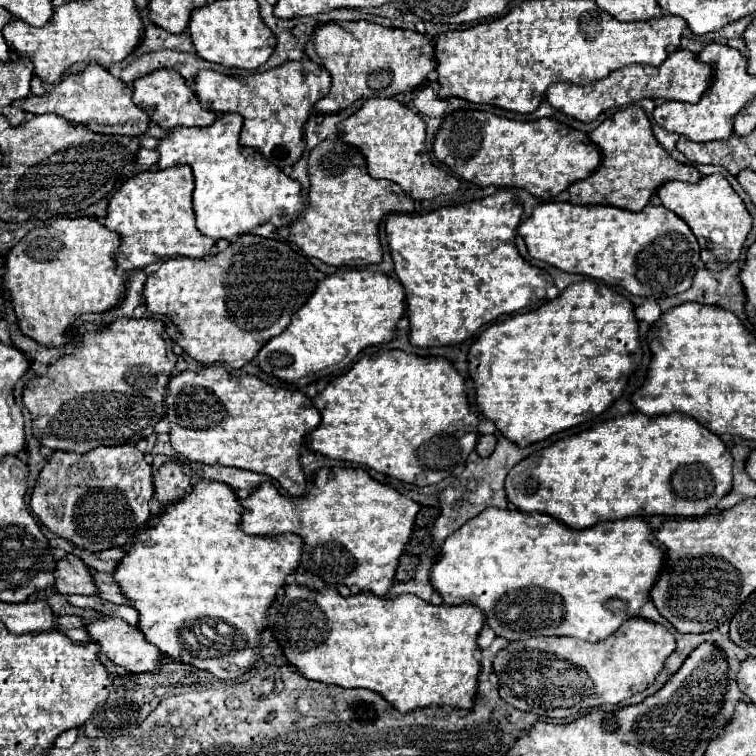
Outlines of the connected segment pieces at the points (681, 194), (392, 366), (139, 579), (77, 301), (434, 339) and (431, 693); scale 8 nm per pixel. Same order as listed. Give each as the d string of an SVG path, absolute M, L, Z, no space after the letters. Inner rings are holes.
M723 174L703 176L697 184L679 180L665 182L657 190L657 198L665 208L683 218L687 226L693 230L701 246L701 260L709 270L723 270L739 258L743 242L751 230L751 216L743 200L735 194L735 190L731 188L731 184L725 180Z
M379 350L371 358L359 360L351 370L327 382L323 392L313 398L321 414L321 424L307 434L309 450L333 460L357 462L401 482L429 486L459 474L467 456L475 450L477 414L471 412L465 394L465 382L445 358L423 358L403 350Z
M199 480L191 494L167 504L155 522L141 530L113 572L121 594L139 612L139 624L147 642L155 644L165 656L207 670L223 680L243 676L259 658L259 632L265 628L267 608L275 600L285 578L299 566L303 540L297 534L249 536L239 532L239 504L231 486Z
M59 218L59 220L55 220L55 222L49 224L49 226L33 228L21 242L17 242L17 244L7 252L5 274L3 274L3 288L9 290L9 294L11 294L11 304L13 304L13 310L15 310L15 314L17 314L17 320L19 320L19 330L21 330L25 336L33 338L35 342L39 342L39 344L43 344L43 346L59 346L59 344L67 342L65 330L67 330L77 318L81 318L83 314L101 314L101 312L105 312L105 310L117 306L119 300L123 298L123 290L125 290L123 278L117 274L117 266L115 266L115 258L113 258L113 254L115 254L117 248L119 248L119 236L117 236L115 232L107 230L107 228L105 228L99 220L95 220L95 218Z
M497 190L495 194L487 196L487 198L481 198L481 200L473 200L473 202L467 202L467 204L459 204L459 206L445 206L445 208L439 208L439 210L433 210L429 214L419 214L419 216L413 216L413 214L391 214L387 220L385 220L385 234L387 234L387 242L389 242L389 252L391 252L391 258L393 258L393 264L395 264L395 274L399 278L399 282L403 284L405 288L405 300L407 300L407 318L409 318L409 342L413 346L421 346L421 348L429 348L429 346L453 346L453 344L461 344L463 340L471 338L479 328L491 324L493 320L497 320L499 316L503 314L513 314L513 312L519 312L523 308L529 308L531 304L539 304L545 300L545 290L547 286L551 284L549 282L549 276L537 268L537 266L531 266L529 262L525 262L519 252L517 252L517 246L515 246L515 230L521 222L521 212L523 212L523 204L519 200L513 198L513 194L509 190Z
M289 584L273 602L277 620L273 634L289 664L293 664L305 678L343 688L367 688L381 694L399 712L425 708L429 704L471 708L479 666L475 654L479 652L477 634L485 624L483 612L477 606L433 606L413 594L397 598L379 598L371 592L343 598L337 588L311 590L299 584Z

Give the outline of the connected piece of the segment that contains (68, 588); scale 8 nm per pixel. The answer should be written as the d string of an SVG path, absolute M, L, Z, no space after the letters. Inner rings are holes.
M67 554L55 562L55 590L59 594L97 594L93 582L93 570L89 570L81 558Z

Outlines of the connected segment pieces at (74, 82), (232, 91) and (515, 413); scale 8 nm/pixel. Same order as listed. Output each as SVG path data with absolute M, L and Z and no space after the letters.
M89 64L77 74L69 74L43 96L27 96L23 100L11 102L11 106L21 108L31 114L57 114L71 124L83 124L91 132L99 134L121 134L121 136L143 136L149 128L149 116L131 102L133 90L119 78L111 76L103 66Z
M309 58L285 62L277 68L251 74L247 78L225 76L213 70L201 70L195 76L195 96L205 110L237 112L243 116L239 144L263 154L271 164L285 170L303 154L303 122L307 122L317 100L329 94L331 74Z
M581 280L581 282L575 282L575 284L569 284L555 300L547 300L543 302L537 310L533 312L525 312L525 314L515 314L511 318L505 318L505 320L499 320L495 324L491 324L489 328L485 328L479 338L471 344L469 348L469 356L467 356L467 362L469 362L469 378L473 380L473 386L475 386L475 402L477 406L481 408L483 416L487 420L491 420L497 430L511 442L515 442L517 446L527 446L527 444L535 444L535 442L541 442L545 438L549 438L551 434L555 432L561 432L561 430L567 430L567 428L573 428L581 422L587 422L595 416L599 416L601 412L605 412L625 390L625 384L627 384L627 378L631 374L631 354L635 354L639 350L639 334L637 334L637 318L633 314L633 304L617 294L615 290L611 290L609 286L605 284L597 284L597 282L591 282L591 280Z

